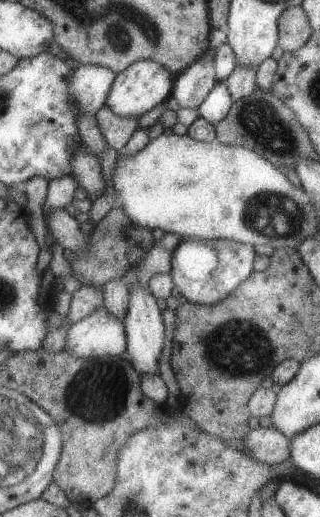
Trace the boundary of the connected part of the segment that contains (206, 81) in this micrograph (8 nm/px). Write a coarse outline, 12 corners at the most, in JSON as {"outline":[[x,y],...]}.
{"outline":[[212,28],[208,49],[175,75],[172,96],[198,109],[218,82],[216,49],[227,34]]}

